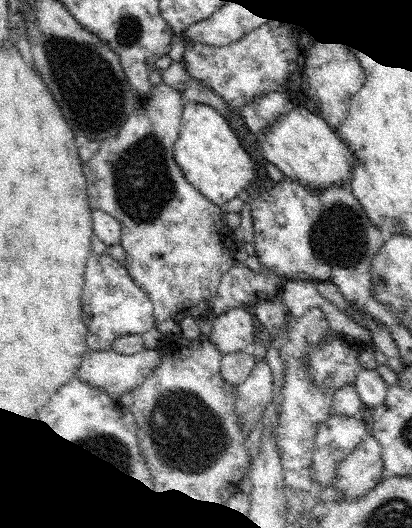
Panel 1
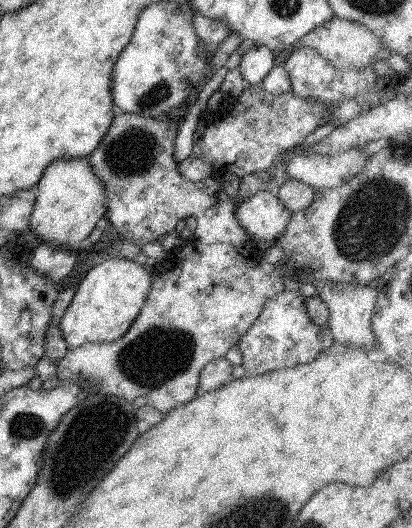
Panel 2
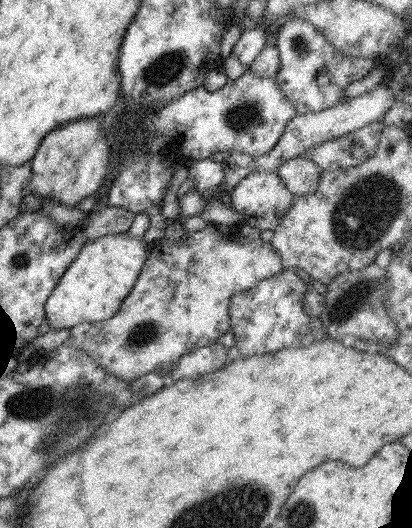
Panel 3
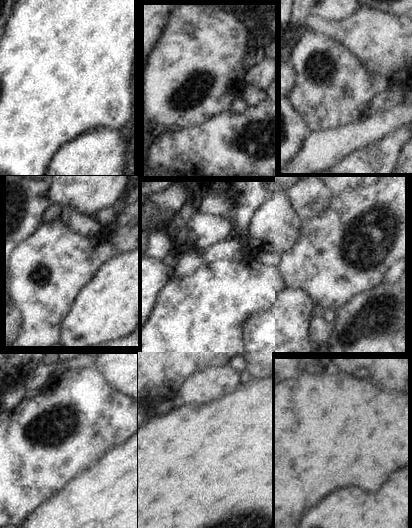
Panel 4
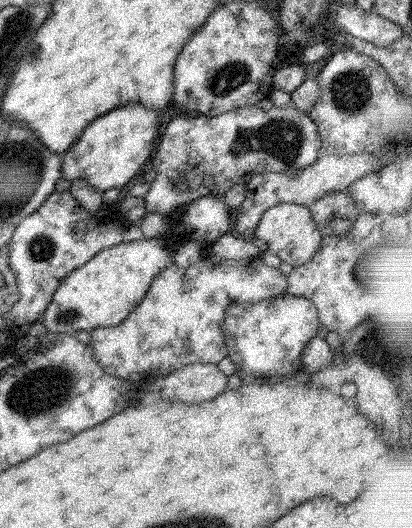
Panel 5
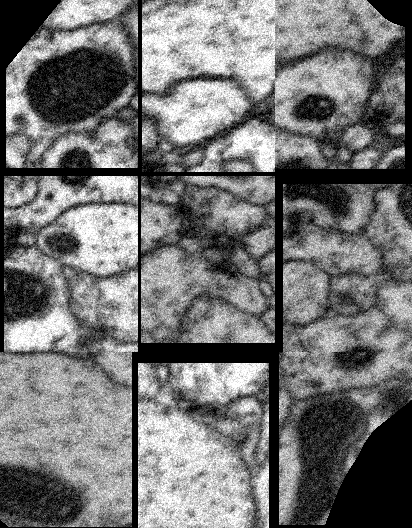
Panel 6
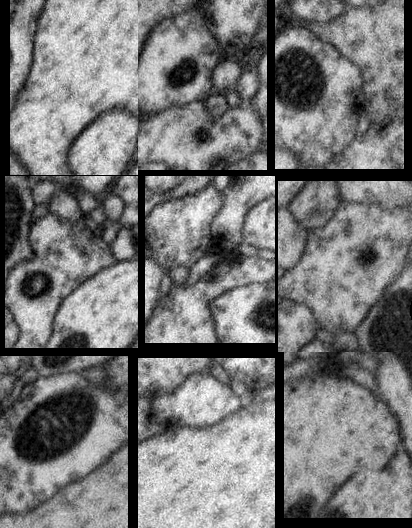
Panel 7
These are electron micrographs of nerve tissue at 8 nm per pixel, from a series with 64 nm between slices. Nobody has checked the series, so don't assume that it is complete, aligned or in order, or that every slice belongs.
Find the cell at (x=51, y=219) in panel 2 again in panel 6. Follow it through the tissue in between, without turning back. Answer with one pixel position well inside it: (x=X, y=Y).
(x=193, y=111)

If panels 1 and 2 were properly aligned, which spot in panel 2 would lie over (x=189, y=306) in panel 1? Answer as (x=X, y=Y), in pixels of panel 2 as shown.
(x=251, y=263)

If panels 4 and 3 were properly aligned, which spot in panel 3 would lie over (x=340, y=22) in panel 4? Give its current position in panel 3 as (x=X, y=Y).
(x=325, y=6)

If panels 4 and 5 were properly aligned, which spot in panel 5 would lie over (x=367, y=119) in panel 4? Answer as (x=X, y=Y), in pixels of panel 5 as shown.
(x=384, y=148)

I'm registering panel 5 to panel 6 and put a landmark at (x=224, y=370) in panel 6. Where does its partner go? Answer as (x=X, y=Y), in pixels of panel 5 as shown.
(x=276, y=332)

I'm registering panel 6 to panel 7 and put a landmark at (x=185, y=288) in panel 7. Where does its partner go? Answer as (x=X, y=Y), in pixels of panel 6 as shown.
(x=183, y=264)

